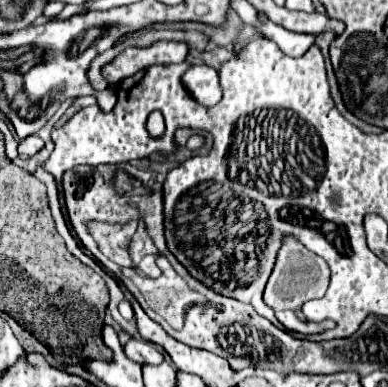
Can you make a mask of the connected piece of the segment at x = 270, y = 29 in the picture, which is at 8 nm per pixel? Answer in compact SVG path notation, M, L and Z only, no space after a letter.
M270 21L266 23L256 23L256 27L260 29L260 33L264 33L268 39L274 39L276 45L280 45L280 49L286 53L286 55L292 55L292 57L300 57L302 53L308 51L310 45L314 45L314 35L300 35L300 33L294 33L294 31L286 31L282 29L280 25L274 25Z

